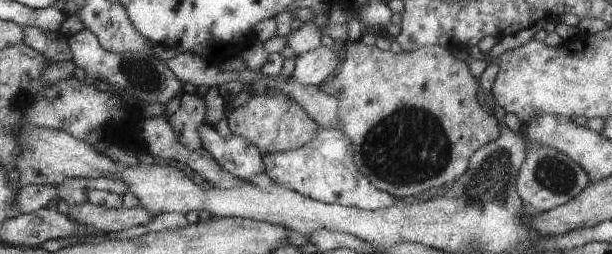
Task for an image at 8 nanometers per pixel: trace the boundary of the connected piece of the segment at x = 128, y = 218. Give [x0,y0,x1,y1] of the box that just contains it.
[68,200,154,233]

